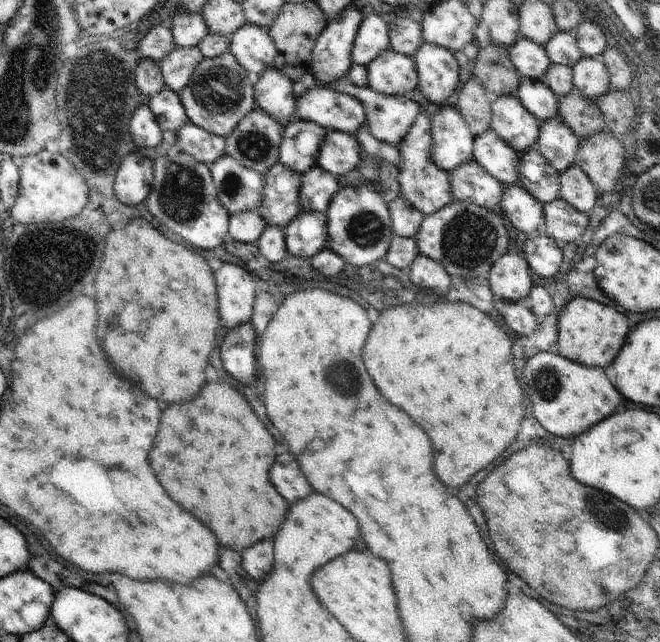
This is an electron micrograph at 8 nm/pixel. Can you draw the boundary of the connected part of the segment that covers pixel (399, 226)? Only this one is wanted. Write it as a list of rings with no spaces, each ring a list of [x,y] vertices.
[[[403,196],[389,198],[388,204],[394,234],[398,237],[414,237],[425,215],[414,209],[414,206],[411,206]]]

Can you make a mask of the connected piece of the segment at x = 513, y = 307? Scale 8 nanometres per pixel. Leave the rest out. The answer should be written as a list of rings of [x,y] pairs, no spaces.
[[[496,301],[495,307],[502,318],[504,328],[515,333],[517,337],[530,337],[530,334],[537,330],[539,319],[520,301],[518,303]]]

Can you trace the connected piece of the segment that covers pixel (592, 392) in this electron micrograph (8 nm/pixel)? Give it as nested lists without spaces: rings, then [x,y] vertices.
[[[550,350],[539,351],[532,355],[523,369],[524,386],[532,401],[533,418],[552,435],[573,441],[576,436],[587,432],[592,426],[609,418],[619,411],[624,404],[624,397],[608,380],[601,367],[586,367],[565,357],[552,353]]]

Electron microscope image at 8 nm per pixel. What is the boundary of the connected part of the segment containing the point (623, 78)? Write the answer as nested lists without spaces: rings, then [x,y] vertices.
[[[606,48],[599,58],[602,59],[608,70],[610,78],[609,92],[628,90],[638,71],[635,65],[628,62],[627,58],[620,54],[616,48]]]

